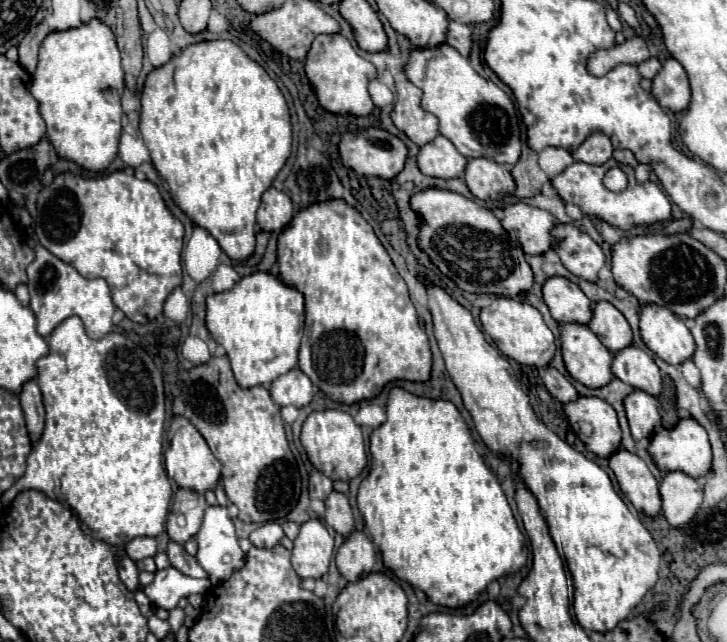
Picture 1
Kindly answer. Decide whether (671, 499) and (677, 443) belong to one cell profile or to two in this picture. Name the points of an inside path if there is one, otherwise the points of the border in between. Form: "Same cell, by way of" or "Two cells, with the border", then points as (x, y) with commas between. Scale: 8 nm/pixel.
Two cells, with the border (664, 474), (673, 471), (680, 471), (685, 472), (686, 474), (688, 474), (688, 476), (691, 476), (692, 478), (702, 480)

